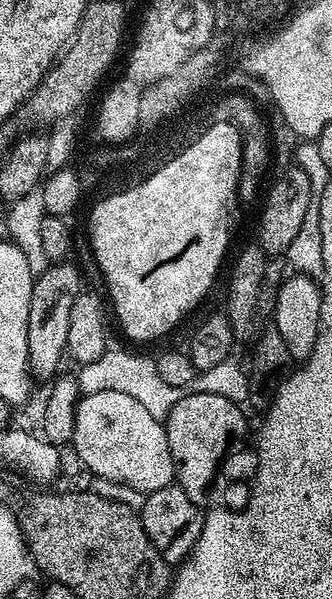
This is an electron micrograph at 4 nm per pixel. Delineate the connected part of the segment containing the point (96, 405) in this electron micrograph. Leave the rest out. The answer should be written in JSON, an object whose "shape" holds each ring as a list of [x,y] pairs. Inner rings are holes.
{"shape":[[[101,390],[84,394],[77,403],[71,446],[79,455],[82,466],[90,474],[124,486],[130,492],[133,490],[139,492],[139,495],[146,495],[155,492],[156,489],[168,487],[174,482],[174,465],[162,422],[150,415],[137,399],[133,399],[127,393]]]}

